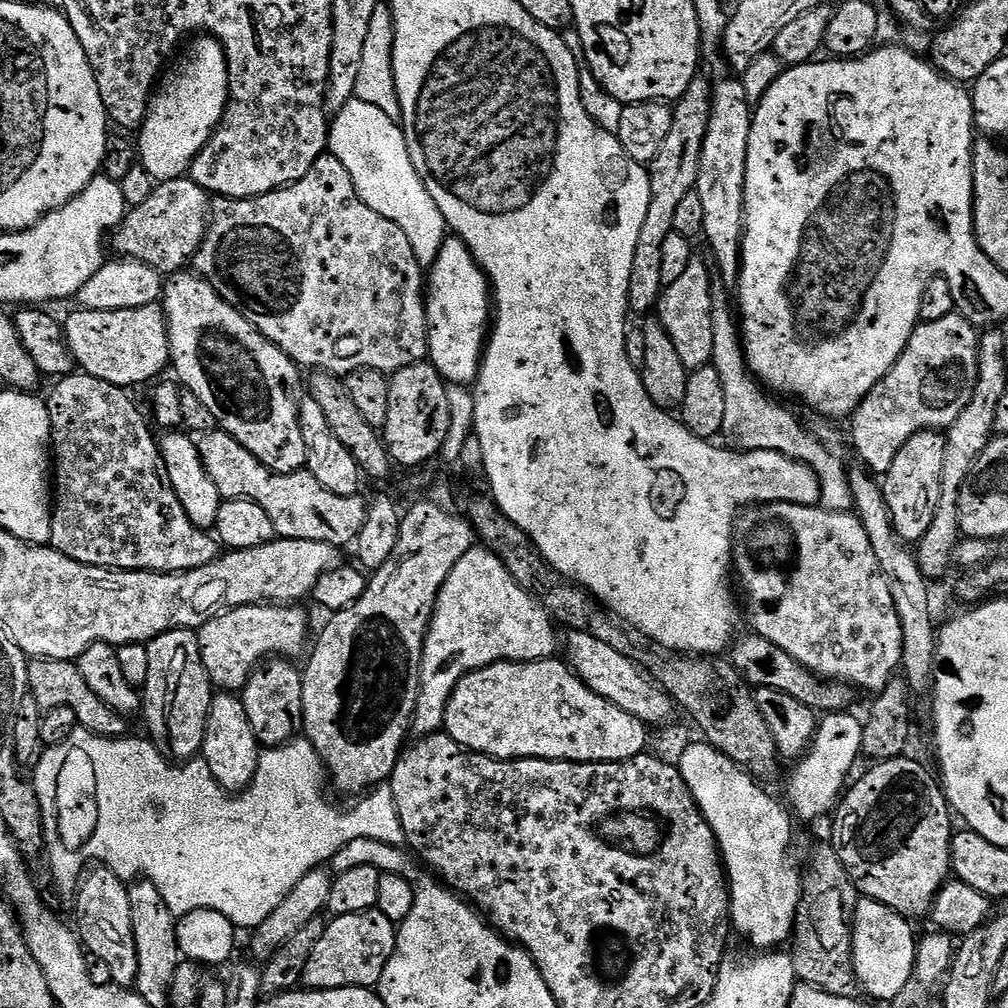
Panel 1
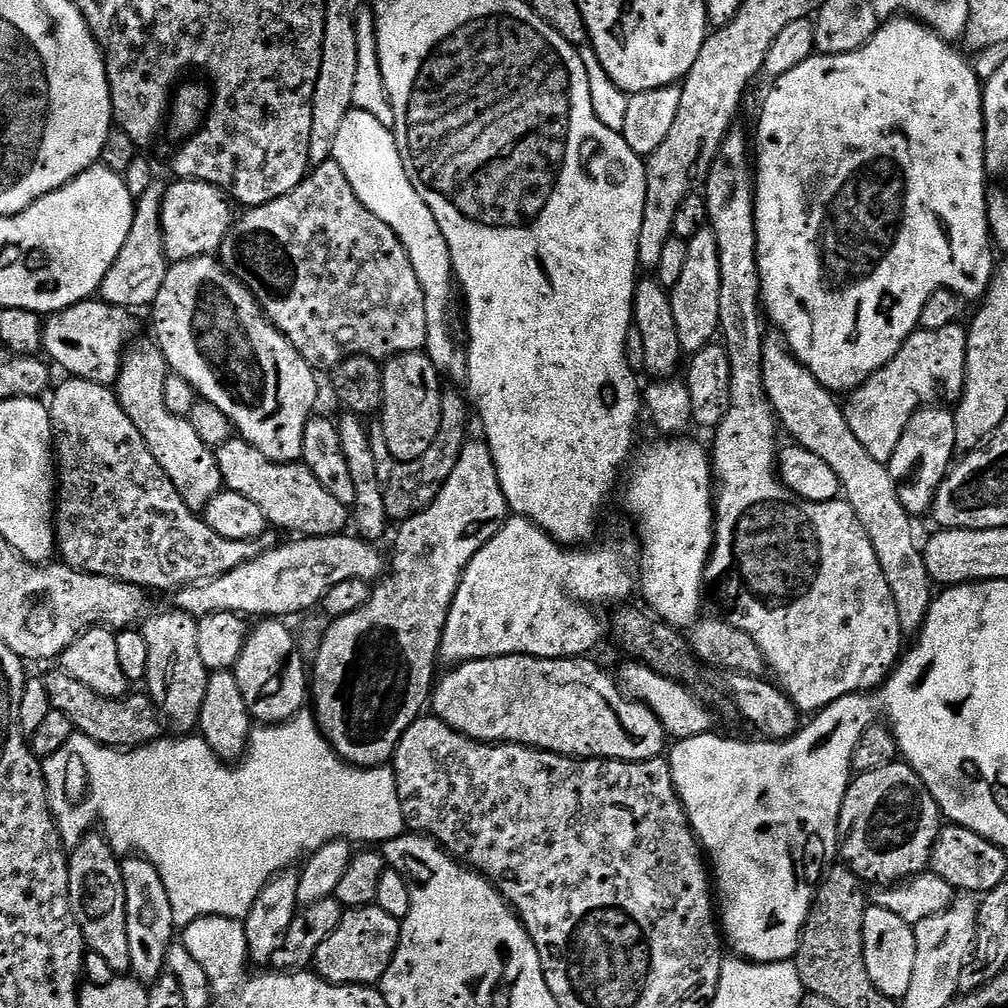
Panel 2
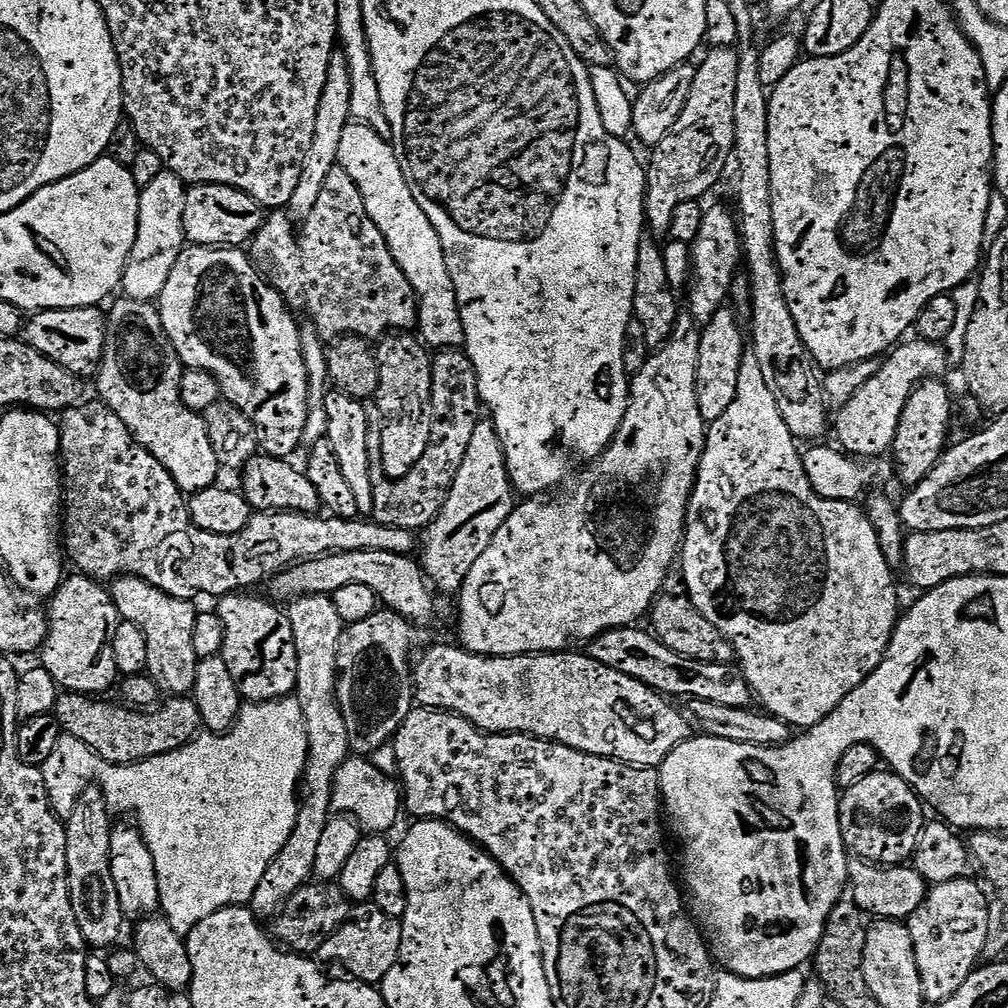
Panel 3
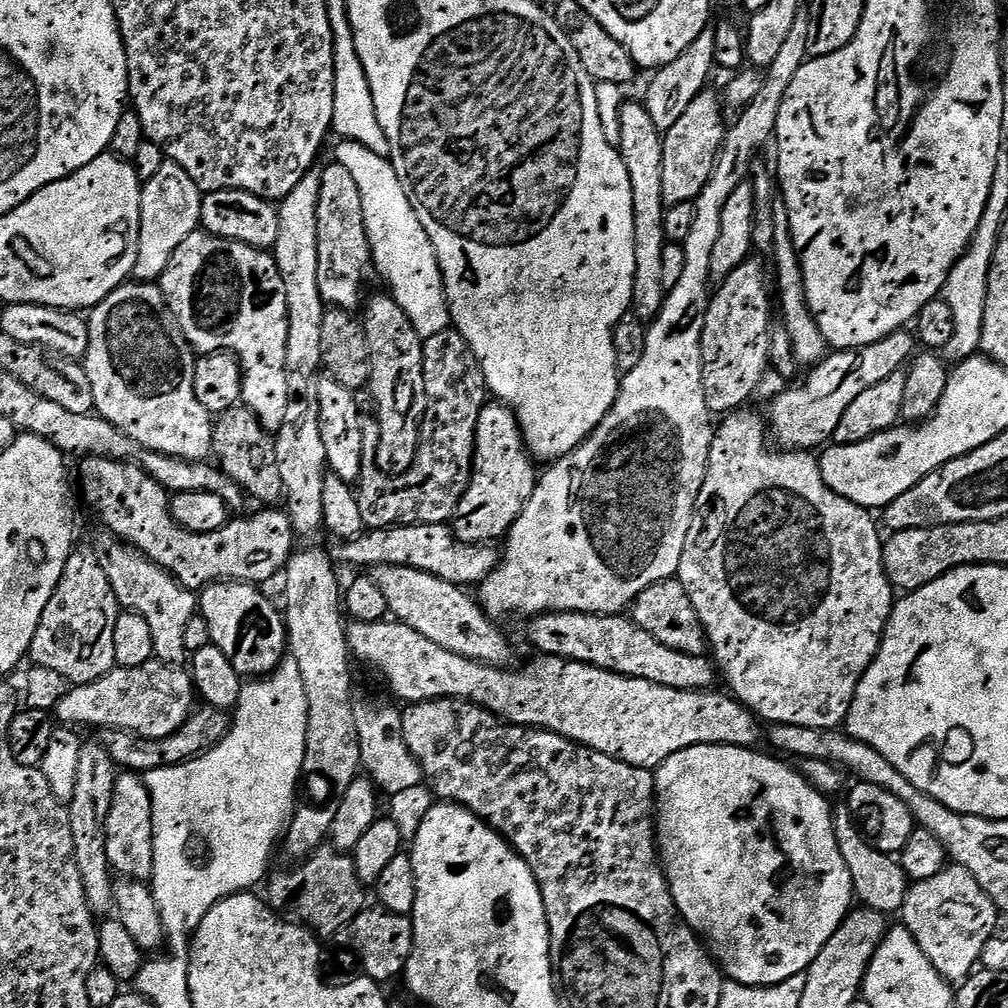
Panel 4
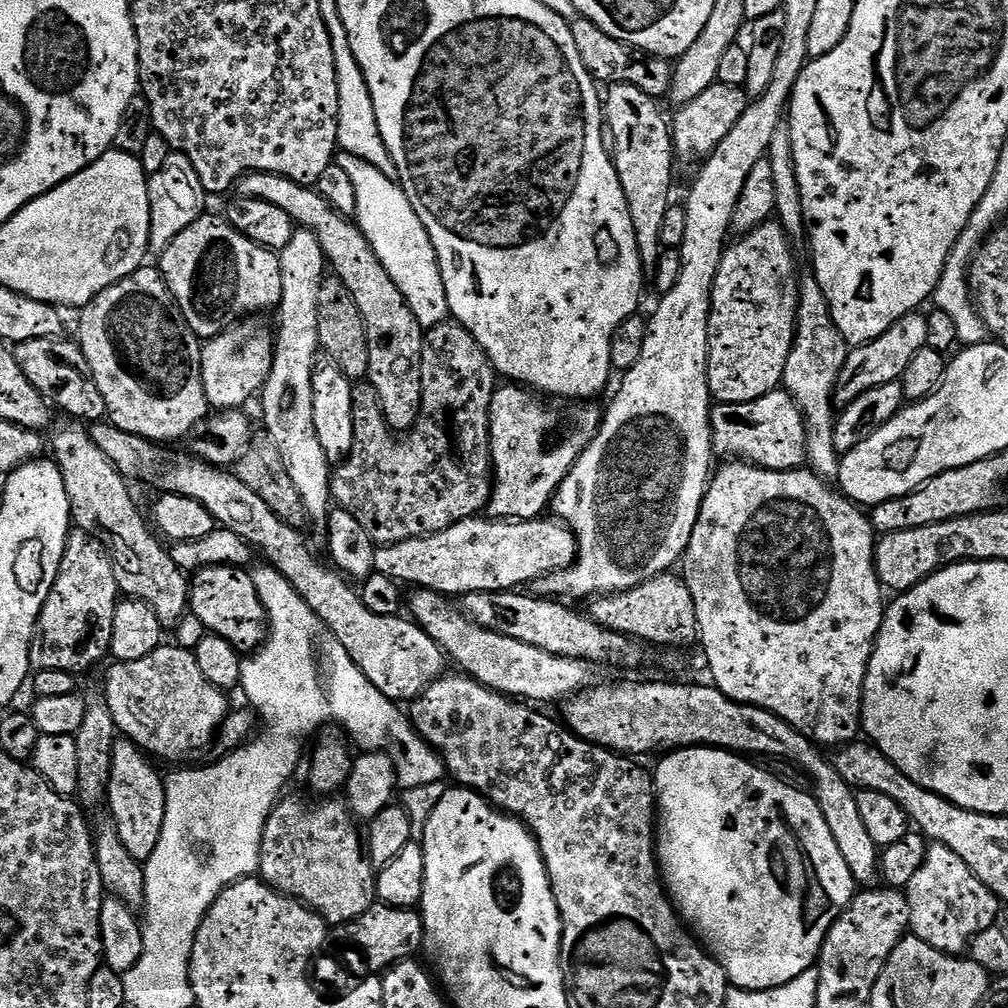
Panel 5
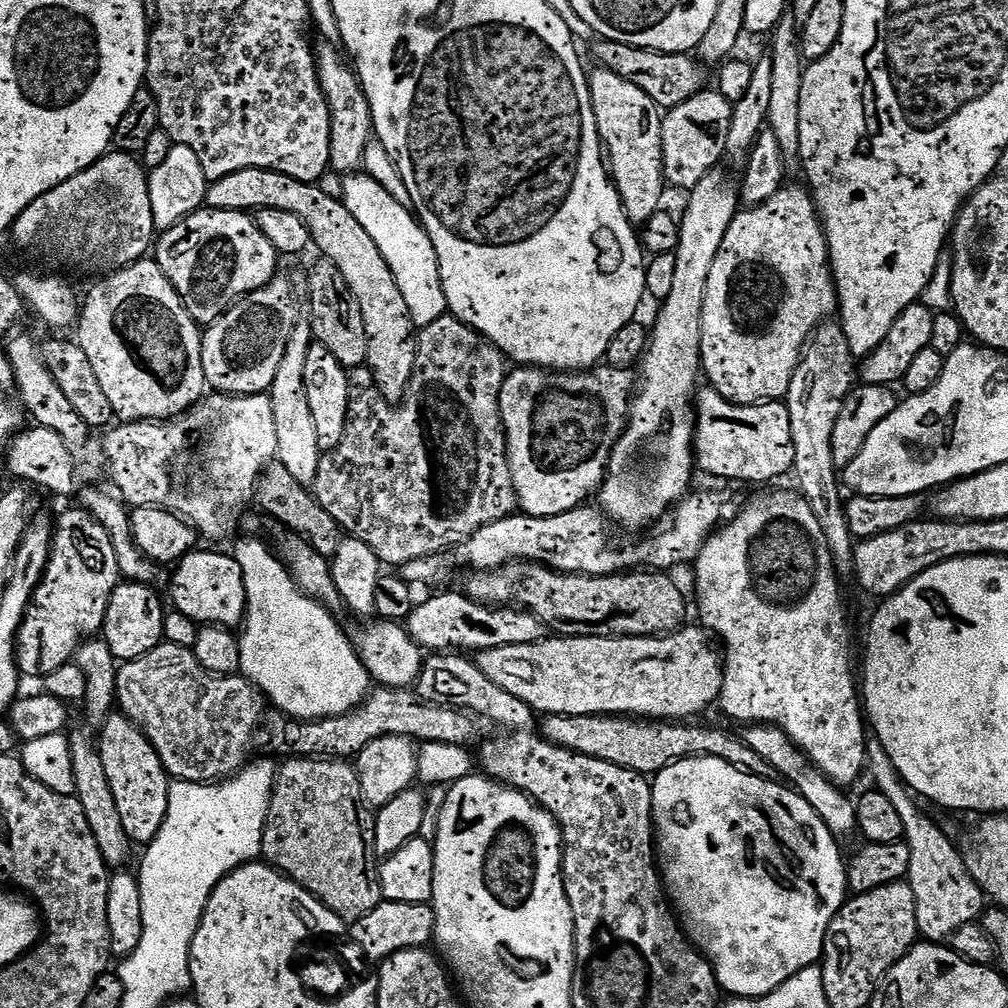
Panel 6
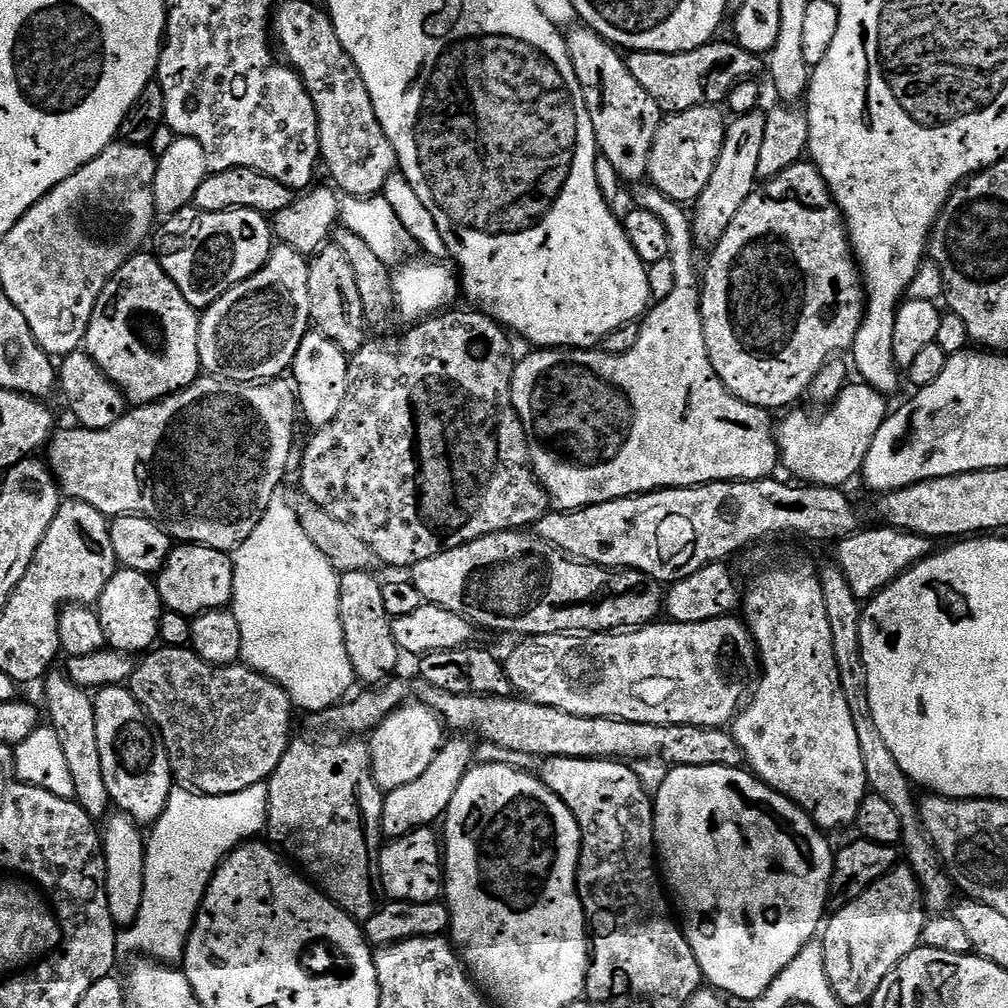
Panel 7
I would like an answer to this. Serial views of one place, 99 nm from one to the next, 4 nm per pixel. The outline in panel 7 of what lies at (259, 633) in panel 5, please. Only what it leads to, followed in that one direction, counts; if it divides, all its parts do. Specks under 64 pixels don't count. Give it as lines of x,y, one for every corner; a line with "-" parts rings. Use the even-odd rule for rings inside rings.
177,543
158,573
156,588
167,611
189,618
195,618
201,612
209,612
215,608
228,608
232,603
234,590
232,556
201,544

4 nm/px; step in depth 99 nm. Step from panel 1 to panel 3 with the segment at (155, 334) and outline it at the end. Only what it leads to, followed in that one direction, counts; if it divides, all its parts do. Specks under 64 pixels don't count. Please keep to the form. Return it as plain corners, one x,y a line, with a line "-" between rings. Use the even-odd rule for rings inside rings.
99,307
94,308
49,308
41,310
25,323
23,339
34,350
50,358
55,364
70,370
77,378
91,377
104,358
104,330
106,316

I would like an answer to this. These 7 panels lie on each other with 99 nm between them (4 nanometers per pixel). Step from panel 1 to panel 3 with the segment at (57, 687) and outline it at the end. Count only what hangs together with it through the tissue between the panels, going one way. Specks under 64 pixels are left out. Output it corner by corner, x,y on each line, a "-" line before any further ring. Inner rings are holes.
61,691
54,715
67,735
86,742
107,764
137,764
158,754
170,754
201,735
200,711
195,700
178,696
165,701
164,708
137,710
120,702
107,704
104,698
92,694

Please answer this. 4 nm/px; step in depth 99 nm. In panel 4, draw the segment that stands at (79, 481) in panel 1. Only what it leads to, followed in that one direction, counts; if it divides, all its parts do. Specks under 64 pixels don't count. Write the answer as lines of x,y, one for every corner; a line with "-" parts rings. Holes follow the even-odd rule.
89,456
81,459
79,462
81,463
80,476
84,479
84,500
94,511
96,511
97,518
108,527
105,529
107,529
111,535
115,536
117,540
122,540
125,544
132,545
132,547
138,549
144,556
150,558
160,568
167,570
167,572
171,573
171,575
188,591
198,592
208,585
217,582
239,582
242,584
255,584
257,586
263,585
263,580
272,580
275,576
277,579
277,577
283,573
284,569
288,567
288,562
294,555
292,543
297,543
298,537
296,531
292,528
292,517
288,515
287,511
280,509
279,512
279,507
265,507
263,510
260,510
264,512
256,512
253,516
246,517
245,520
238,520
242,518
233,519
227,528
219,528
216,533
198,534
197,532
187,532
187,530
172,517
172,505
170,503
170,493
168,489
162,487
153,476
149,476
148,473
140,467
139,463
125,462
123,460
108,460
104,456
-
447,523
398,525
392,528
365,530
347,542
336,542
330,555
337,565
357,564
360,570
386,566
406,566
434,574
450,584
479,586
498,567
498,552
492,546
462,544

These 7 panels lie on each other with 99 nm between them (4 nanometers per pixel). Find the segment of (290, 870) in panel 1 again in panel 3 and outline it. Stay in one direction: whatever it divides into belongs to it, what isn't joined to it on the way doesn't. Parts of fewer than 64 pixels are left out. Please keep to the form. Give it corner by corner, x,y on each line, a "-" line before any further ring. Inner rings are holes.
295,695
284,697
282,700
271,700
265,704
245,703
240,710
236,724
223,734
201,734
191,744
182,746
170,754
158,754
154,758
146,758
137,764
107,764
96,752
86,746
86,742
78,742
78,738
67,734
61,735
58,746
54,746
54,754
46,758
43,766
44,781
48,791
48,803
53,812
61,818
74,814
80,795
92,785
100,785
104,790
104,800
113,813
133,812
140,821
138,827
144,836
146,846
150,846
150,854
154,854
154,866
158,870
158,890
162,905
163,919
179,936
188,937
190,930
202,922
202,918
210,918
223,908
251,905
254,890
258,890
258,882
262,882
262,874
266,874
266,866
274,858
278,858
278,850
286,846
286,838
290,838
290,830
294,830
296,810
298,807
298,789
302,783
304,767
308,761
308,735
302,718
302,706
296,701
-
385,746
378,749
377,752
371,753
370,760
372,764
367,764
367,759
350,758
336,771
334,786
332,787
332,807
337,813
347,814
353,820
359,822
361,829
368,834
388,834
391,833
391,828
395,826
396,819
402,813
402,788
395,779
392,780
384,772
390,774
396,772
396,750
395,747

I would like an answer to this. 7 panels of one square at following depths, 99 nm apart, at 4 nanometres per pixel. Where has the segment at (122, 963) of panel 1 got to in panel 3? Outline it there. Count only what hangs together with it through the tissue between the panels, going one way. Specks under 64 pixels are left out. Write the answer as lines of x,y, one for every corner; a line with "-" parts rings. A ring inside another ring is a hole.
100,786
88,787
78,798
74,814
66,818
70,902
74,906
74,918
78,918
78,930
82,930
84,943
92,950
115,949
121,943
120,935
126,923
122,902
118,902
118,890
114,890
114,874
110,874
110,838
114,827
111,818

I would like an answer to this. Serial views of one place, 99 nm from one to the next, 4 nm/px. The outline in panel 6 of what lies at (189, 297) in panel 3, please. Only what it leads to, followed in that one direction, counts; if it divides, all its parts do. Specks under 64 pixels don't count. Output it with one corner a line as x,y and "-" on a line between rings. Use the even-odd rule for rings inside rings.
207,206
198,212
191,212
185,220
179,220
172,228
161,231
154,244
154,259
162,274
166,274
166,278
182,298
184,309
201,326
219,320
220,315
236,301
251,292
257,292
259,288
265,288
278,275
276,247
272,245
270,238
266,238
266,234
262,234
249,213
227,212

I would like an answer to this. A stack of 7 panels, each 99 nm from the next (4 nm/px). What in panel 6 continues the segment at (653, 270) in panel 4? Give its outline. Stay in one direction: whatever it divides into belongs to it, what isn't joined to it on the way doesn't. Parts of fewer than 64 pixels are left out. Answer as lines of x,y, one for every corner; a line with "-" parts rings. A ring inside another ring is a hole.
597,67
588,78
590,102
596,115
598,134
606,153
606,164
610,169
612,183
616,185
620,201
624,207
627,223
642,226
655,212
661,211
660,199
664,196
666,181
664,179
664,163
662,162
662,119
661,109
647,96
634,86
634,82
626,82
626,78
618,78
609,68

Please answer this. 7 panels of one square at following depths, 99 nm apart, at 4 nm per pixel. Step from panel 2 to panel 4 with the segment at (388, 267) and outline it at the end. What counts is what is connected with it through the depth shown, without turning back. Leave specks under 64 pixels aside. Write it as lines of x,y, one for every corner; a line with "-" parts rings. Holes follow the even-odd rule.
335,162
329,163
330,166
326,167
320,173
320,197
318,198
318,290
322,294
325,305
334,308
343,308
345,310
356,310
361,307
360,295
364,292
364,279
368,275
373,275
374,261
372,259
372,247
368,241
368,235
364,229
364,215
362,214
362,198
358,194
358,182
354,182
354,178
350,175
350,170
346,170
346,166
337,164

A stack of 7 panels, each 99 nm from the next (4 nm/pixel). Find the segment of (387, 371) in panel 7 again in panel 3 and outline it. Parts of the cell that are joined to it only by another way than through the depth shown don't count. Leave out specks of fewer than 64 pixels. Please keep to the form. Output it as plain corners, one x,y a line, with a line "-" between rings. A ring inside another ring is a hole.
445,349
433,357
431,406
431,442
414,470
400,480
389,480
382,467
374,466
371,470
375,486
372,518
377,524
416,532
429,526
441,512
470,446
474,427
482,418
477,374
465,351

